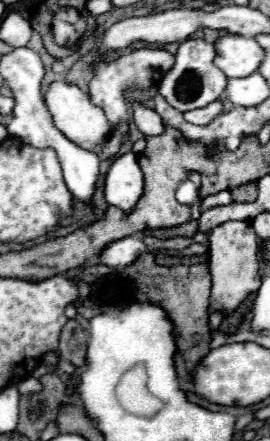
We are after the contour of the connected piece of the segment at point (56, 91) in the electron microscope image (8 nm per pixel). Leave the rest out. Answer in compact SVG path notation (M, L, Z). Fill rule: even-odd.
M56 81L50 85L50 89L46 91L46 107L48 111L52 113L54 117L54 125L72 141L76 143L78 147L82 149L88 149L88 151L100 151L106 141L110 139L112 135L112 125L110 121L106 119L104 111L92 103L92 99L82 93L76 85L70 85L70 83L64 83L64 81Z

